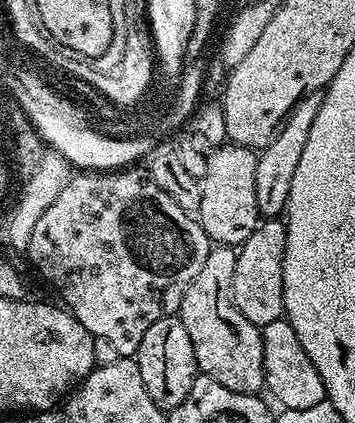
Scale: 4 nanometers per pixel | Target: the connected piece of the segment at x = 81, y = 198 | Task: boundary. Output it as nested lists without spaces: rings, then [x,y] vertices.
[[[86,169],[81,173],[71,174],[68,185],[64,185],[64,189],[60,189],[56,201],[52,201],[52,205],[48,205],[48,209],[44,209],[40,221],[36,221],[36,229],[32,229],[32,237],[28,241],[24,255],[25,258],[30,258],[31,265],[54,286],[54,291],[63,299],[59,300],[64,304],[66,310],[73,315],[76,321],[80,321],[80,325],[84,325],[84,329],[88,329],[90,335],[93,335],[95,339],[103,339],[111,343],[117,349],[119,356],[134,357],[137,356],[140,349],[140,341],[144,341],[144,333],[148,333],[151,325],[156,325],[156,321],[160,321],[164,317],[177,316],[181,312],[184,293],[188,289],[192,277],[196,277],[196,273],[200,273],[201,267],[204,266],[204,257],[208,257],[211,246],[210,239],[199,225],[197,218],[191,212],[180,209],[180,205],[176,205],[176,201],[172,201],[172,197],[168,197],[168,193],[164,193],[164,189],[160,189],[160,185],[156,185],[156,181],[152,181],[145,170],[99,171]]]

